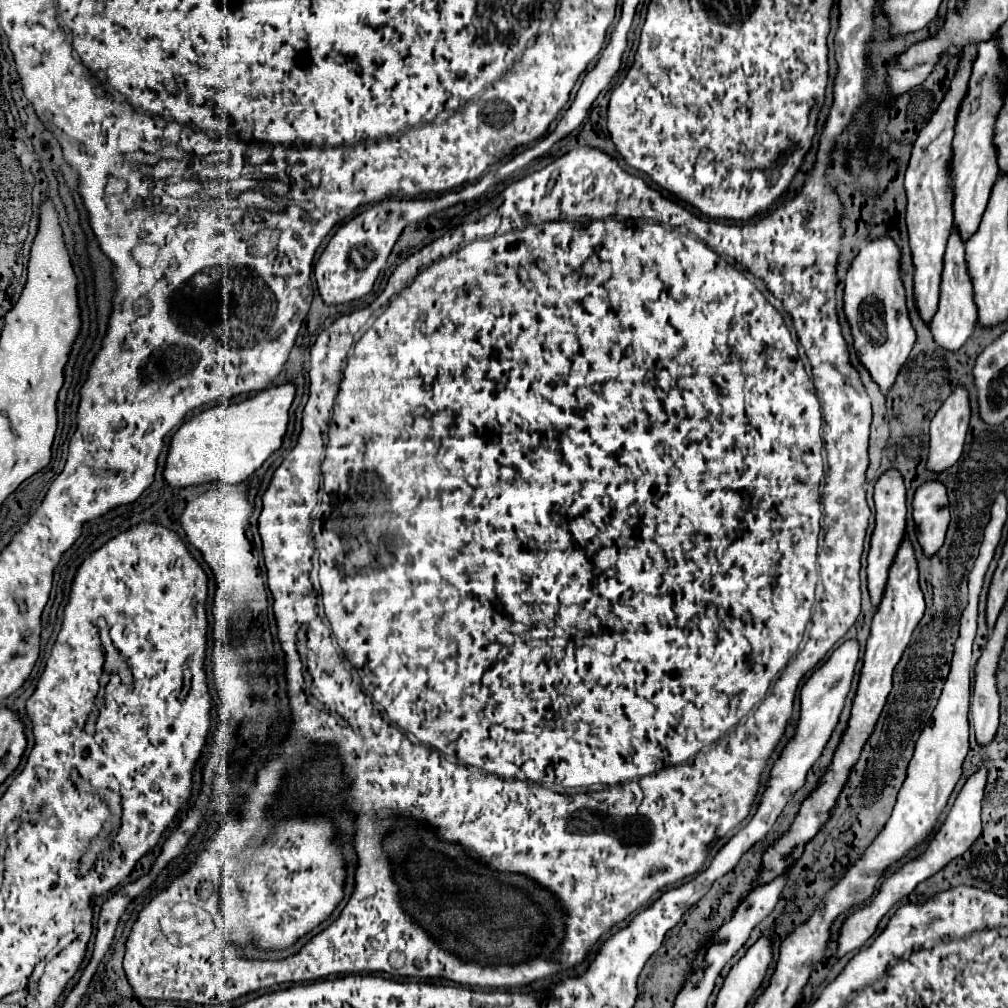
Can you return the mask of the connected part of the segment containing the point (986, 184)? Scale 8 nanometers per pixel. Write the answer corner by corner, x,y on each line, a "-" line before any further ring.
995,38
977,46
977,60
969,78
967,94
961,100
955,138
953,138
953,156
951,156
951,178
953,178
953,226
957,228
963,242
967,242
979,228
981,216
987,208
991,188
997,182
997,152
993,150
993,120
997,118
1003,106
1001,78
1007,74
1005,62
999,62
999,50

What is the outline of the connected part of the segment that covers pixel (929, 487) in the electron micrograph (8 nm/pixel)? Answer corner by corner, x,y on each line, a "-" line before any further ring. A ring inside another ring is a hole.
931,480
917,488
913,498
913,520
925,556
935,556
945,542
949,526
949,500
943,484

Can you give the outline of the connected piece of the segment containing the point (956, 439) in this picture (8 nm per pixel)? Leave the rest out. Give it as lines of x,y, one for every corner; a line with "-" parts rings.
957,386
949,400
945,400
945,404
937,410
931,420
929,456
925,462
927,472
945,472
959,460
965,444
969,416
971,408
967,390
963,386

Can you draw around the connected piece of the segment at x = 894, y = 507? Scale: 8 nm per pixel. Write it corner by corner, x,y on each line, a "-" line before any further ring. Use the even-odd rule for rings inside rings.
887,470
875,484
875,508
877,508
877,516
875,516
875,530
871,536
871,550
869,550
869,566
867,566
867,582
869,582
869,594
871,594
871,604
873,608
879,606
885,586
887,586
887,578
889,578
889,566
893,564
899,546
903,542
905,536
905,484
903,478
897,470

